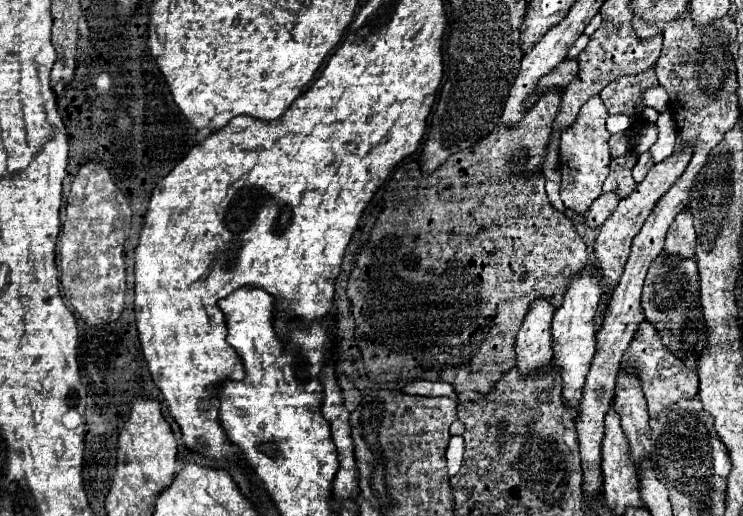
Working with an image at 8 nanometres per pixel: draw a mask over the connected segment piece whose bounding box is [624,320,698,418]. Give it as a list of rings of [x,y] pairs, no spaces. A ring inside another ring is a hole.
[[[642,322],[634,334],[634,340],[630,342],[628,350],[624,352],[626,364],[636,364],[638,378],[644,390],[644,396],[648,400],[648,412],[650,418],[658,418],[668,410],[668,406],[674,406],[678,400],[694,398],[698,394],[698,378],[692,376],[692,372],[684,370],[684,364],[680,364],[680,358],[676,358],[668,346],[664,346],[662,336],[650,322]]]

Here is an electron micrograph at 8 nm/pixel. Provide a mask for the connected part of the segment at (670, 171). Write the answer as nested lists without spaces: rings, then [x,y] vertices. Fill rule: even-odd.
[[[684,148],[680,152],[674,152],[670,158],[666,158],[660,164],[654,164],[654,168],[646,174],[646,178],[636,186],[636,190],[632,194],[628,194],[626,198],[620,200],[620,204],[616,206],[616,210],[610,214],[610,218],[602,224],[600,234],[596,238],[594,244],[594,254],[596,254],[596,268],[602,270],[604,280],[610,286],[616,286],[618,276],[624,272],[624,264],[628,260],[628,252],[630,252],[630,242],[632,238],[640,232],[644,220],[648,218],[648,214],[652,212],[652,208],[656,206],[656,202],[668,192],[668,188],[682,176],[686,164],[688,164],[690,156],[688,152],[684,152]]]

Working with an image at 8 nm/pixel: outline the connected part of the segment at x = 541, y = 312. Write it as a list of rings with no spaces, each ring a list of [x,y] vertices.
[[[536,298],[530,304],[528,316],[522,322],[522,328],[516,336],[516,354],[518,366],[522,372],[532,374],[538,368],[544,368],[552,358],[552,304],[546,298]]]

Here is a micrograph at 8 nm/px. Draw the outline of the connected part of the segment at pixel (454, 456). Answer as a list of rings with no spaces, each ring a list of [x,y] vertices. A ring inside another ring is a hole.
[[[451,436],[448,442],[448,452],[446,452],[446,466],[448,466],[448,476],[454,476],[460,470],[460,464],[464,457],[464,439],[462,436]]]

